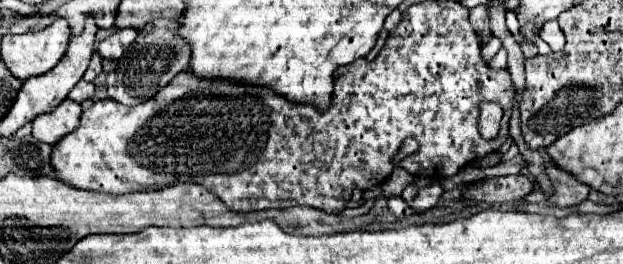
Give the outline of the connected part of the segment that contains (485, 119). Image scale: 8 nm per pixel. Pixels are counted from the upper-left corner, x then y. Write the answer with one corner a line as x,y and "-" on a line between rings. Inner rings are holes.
482,102
480,104
480,134
486,140
494,140
500,130
500,120
502,120
502,106
494,102

